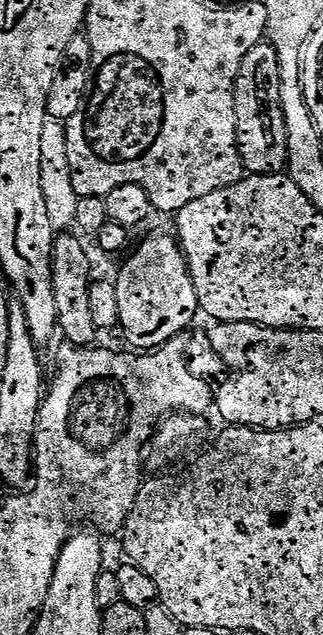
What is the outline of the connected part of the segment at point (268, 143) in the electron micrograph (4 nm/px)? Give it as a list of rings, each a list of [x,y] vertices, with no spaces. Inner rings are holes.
[[[262,42],[247,50],[235,82],[235,122],[241,167],[254,176],[284,173],[289,162],[289,136],[280,88],[279,58],[272,45]]]

